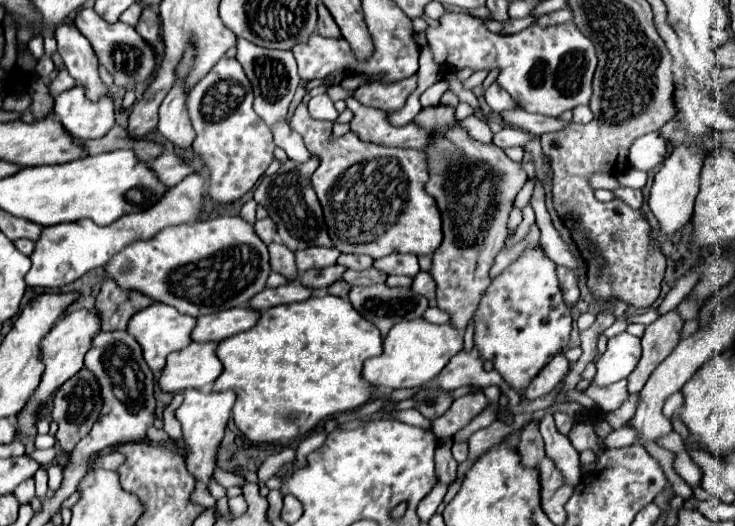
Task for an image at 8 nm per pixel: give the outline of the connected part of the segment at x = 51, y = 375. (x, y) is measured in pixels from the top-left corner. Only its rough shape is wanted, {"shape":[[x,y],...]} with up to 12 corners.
{"shape":[[98,312],[66,314],[42,342],[46,370],[18,414],[36,434],[36,412],[82,364],[100,330]]}

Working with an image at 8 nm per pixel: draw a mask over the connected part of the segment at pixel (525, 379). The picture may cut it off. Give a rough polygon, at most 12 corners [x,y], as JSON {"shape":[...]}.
{"shape":[[524,250],[485,291],[474,344],[522,390],[570,340],[556,264]]}

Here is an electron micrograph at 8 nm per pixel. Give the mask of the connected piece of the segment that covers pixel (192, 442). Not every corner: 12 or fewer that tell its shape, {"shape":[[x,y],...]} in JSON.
{"shape":[[186,390],[176,410],[198,486],[192,500],[208,492],[216,450],[236,392]]}

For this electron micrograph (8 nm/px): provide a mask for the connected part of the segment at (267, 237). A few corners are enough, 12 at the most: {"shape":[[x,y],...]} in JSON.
{"shape":[[270,218],[256,220],[254,230],[266,244],[276,238]]}

